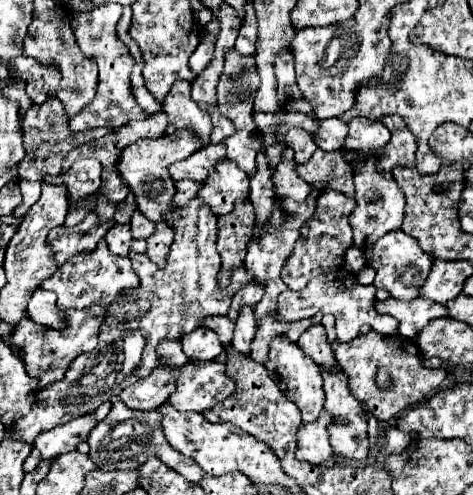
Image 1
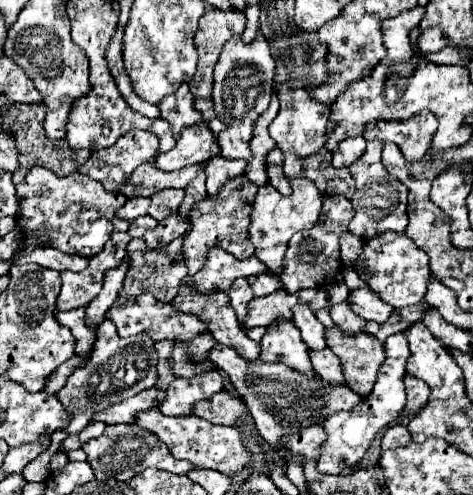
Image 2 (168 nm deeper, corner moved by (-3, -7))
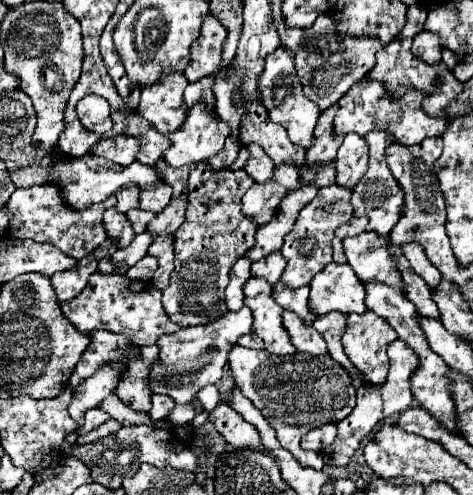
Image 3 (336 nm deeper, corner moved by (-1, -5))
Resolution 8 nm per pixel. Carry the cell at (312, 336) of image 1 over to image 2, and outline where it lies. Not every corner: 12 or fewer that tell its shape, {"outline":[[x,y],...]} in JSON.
{"outline":[[304,306],[294,308],[292,322],[310,350],[326,348],[326,328]]}

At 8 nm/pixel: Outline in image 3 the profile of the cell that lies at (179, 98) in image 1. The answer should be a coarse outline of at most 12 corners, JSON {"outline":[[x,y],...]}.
{"outline":[[184,74],[142,86],[138,114],[160,134],[180,128]]}

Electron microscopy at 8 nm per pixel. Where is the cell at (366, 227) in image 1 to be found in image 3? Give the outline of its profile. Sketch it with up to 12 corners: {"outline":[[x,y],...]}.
{"outline":[[390,132],[366,134],[370,162],[352,190],[356,216],[388,236],[404,192],[386,164]]}

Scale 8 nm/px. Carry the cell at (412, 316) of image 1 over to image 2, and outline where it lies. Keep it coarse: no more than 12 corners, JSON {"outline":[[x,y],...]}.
{"outline":[[370,288],[350,292],[352,310],[364,320],[386,322],[394,308]]}

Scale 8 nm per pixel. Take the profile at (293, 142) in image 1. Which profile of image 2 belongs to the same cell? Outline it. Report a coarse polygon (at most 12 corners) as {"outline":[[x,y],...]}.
{"outline":[[280,86],[270,136],[310,156],[326,144],[330,108]]}

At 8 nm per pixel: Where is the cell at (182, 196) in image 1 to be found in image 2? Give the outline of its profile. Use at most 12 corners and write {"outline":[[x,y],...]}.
{"outline":[[183,189],[156,192],[148,214],[164,220],[178,210]]}

